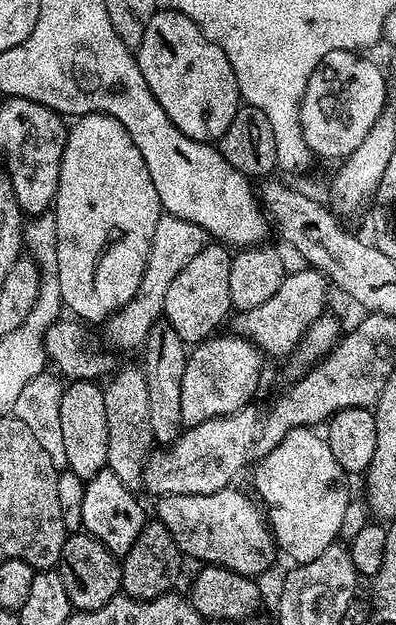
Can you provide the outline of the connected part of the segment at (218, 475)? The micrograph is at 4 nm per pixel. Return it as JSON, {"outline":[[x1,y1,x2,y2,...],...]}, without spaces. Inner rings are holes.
{"outline":[[242,413,226,414,224,418,187,426,174,442,152,449,143,464,141,486,154,496,212,494,228,489,255,442,255,430,251,426,243,426,243,417]]}

